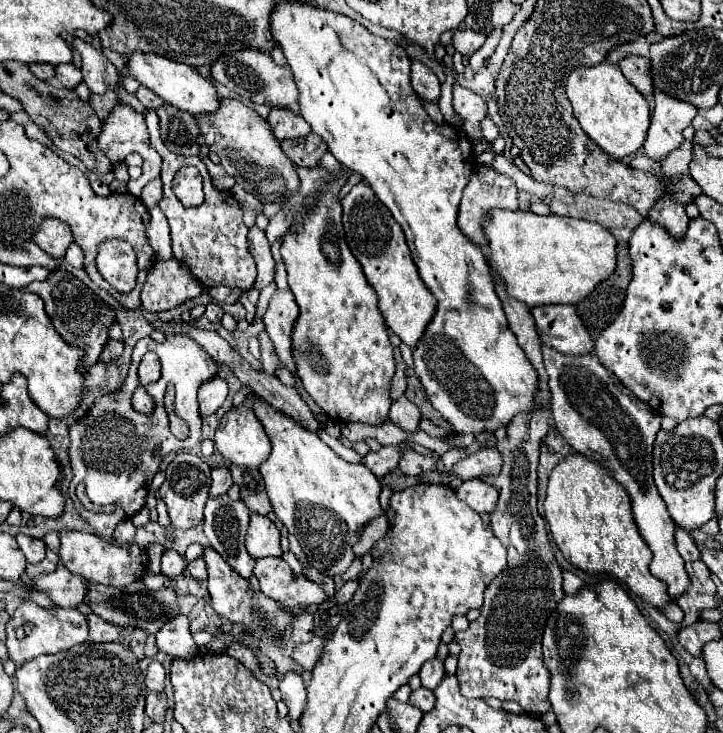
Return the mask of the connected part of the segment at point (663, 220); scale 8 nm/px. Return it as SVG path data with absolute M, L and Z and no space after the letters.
M671 198L659 200L649 210L647 220L665 228L671 236L675 236L675 240L683 240L683 236L687 232L687 224L689 224L689 218L685 214L685 206L677 206Z

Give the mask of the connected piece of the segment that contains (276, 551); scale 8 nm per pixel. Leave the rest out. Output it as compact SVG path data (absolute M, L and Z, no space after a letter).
M253 514L247 530L247 552L259 560L265 556L281 556L281 536L277 526L267 518Z

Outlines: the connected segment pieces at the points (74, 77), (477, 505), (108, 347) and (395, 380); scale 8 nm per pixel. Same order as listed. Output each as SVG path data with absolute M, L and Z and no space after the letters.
M73 62L55 66L55 76L57 76L57 80L59 80L65 88L71 88L71 90L73 90L77 84L81 84L81 70L79 70Z
M467 480L455 492L459 500L463 500L469 508L473 508L479 514L493 512L499 498L499 492L481 480Z
M109 338L107 344L105 344L105 348L103 348L103 352L101 352L101 360L111 360L111 358L119 356L121 352L123 352L123 342Z
M394 348L393 353L396 371L391 381L390 398L392 401L395 401L399 396L402 396L407 389L407 365L401 356L399 348Z

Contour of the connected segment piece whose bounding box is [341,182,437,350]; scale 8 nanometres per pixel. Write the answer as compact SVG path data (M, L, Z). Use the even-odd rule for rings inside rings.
M365 182L357 184L341 200L341 206L347 244L353 256L363 266L367 282L375 288L379 296L379 310L383 312L385 324L393 330L393 334L401 338L401 342L405 342L411 350L415 350L419 338L433 320L437 300L431 294L431 290L423 284L417 272L403 230L399 228L399 224L395 224L395 218L391 216L391 212L387 212L387 206L379 202L379 198Z

